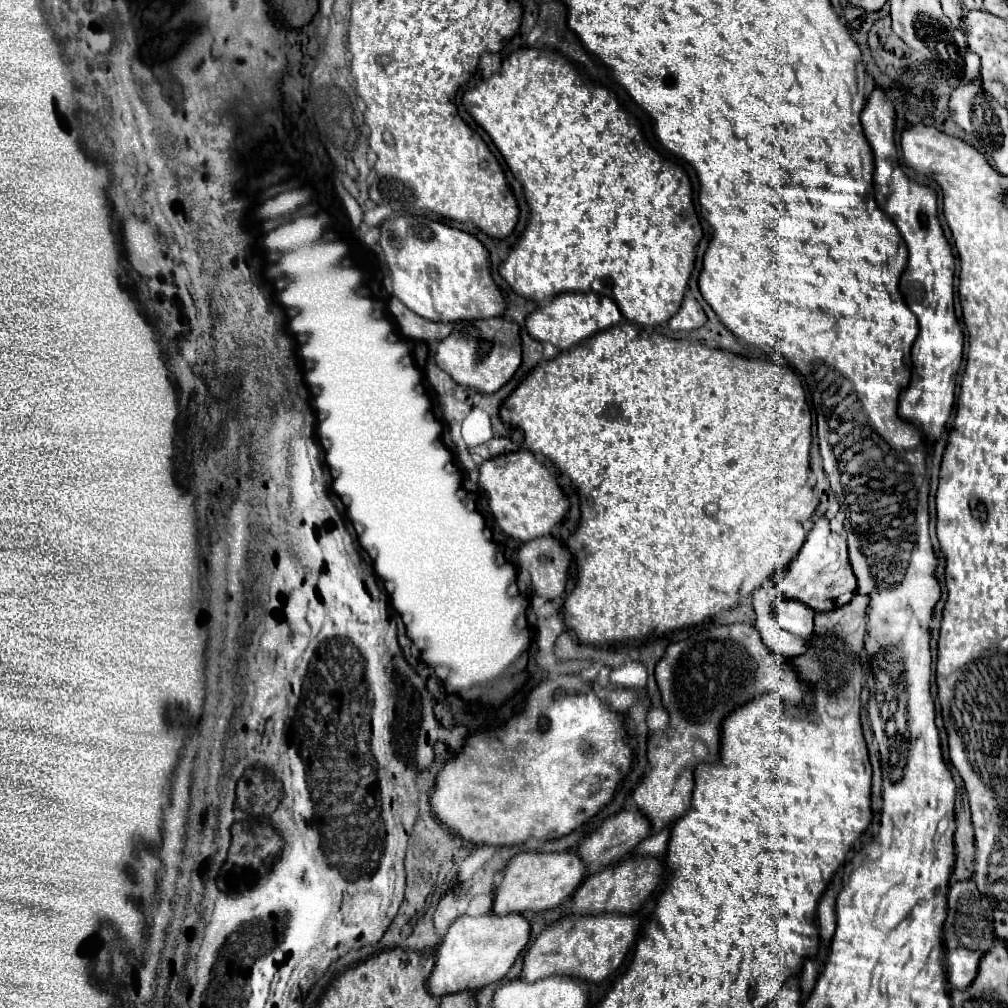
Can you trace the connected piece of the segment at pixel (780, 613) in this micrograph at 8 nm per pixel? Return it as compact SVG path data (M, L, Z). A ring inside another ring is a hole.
M782 600L774 608L772 614L776 616L778 624L784 630L788 630L804 640L810 640L814 636L814 622L812 622L814 612L810 608L806 608L804 604L796 602L796 600Z

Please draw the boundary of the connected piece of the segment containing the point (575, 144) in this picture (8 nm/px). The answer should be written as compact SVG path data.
M520 48L514 54L510 54L502 68L498 72L494 72L490 78L482 80L474 88L468 90L464 94L464 104L468 108L468 112L472 114L472 118L490 134L492 142L496 144L496 148L500 150L500 154L504 156L508 168L512 170L512 174L522 182L524 186L524 194L530 206L530 214L532 220L528 222L524 236L520 238L520 242L516 244L516 248L508 254L508 258L502 262L500 266L500 274L502 278L524 298L530 298L534 302L542 302L542 300L550 300L556 294L562 292L602 292L604 296L610 296L616 300L616 304L620 306L620 312L628 318L634 320L642 326L656 326L660 322L666 322L670 316L674 316L674 312L678 310L678 306L682 304L688 280L690 280L690 272L694 266L694 250L696 244L702 240L702 226L698 222L694 204L692 204L692 186L690 186L690 178L684 172L684 168L668 158L664 158L660 152L656 152L648 140L642 134L642 120L640 120L640 112L630 110L636 108L636 104L630 102L630 96L626 96L626 110L630 114L634 114L638 118L640 124L636 124L628 112L624 112L618 104L616 94L622 94L624 90L616 84L616 90L608 90L604 86L597 86L588 80L584 80L579 74L575 65L564 58L562 54L556 54L552 50L538 50L538 48Z

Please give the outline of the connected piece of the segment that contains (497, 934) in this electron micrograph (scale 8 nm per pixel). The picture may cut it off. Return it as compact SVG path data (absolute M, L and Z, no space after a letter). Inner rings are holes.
M492 912L482 916L458 916L452 922L446 938L438 946L436 966L432 976L428 978L428 990L434 996L444 996L462 990L480 990L490 982L502 980L514 966L518 954L526 948L528 940L530 924L518 912L506 916L498 916Z

